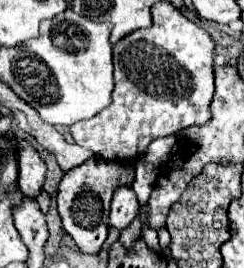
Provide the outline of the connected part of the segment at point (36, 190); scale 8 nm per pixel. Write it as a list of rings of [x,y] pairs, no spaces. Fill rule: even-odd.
[[[20,141],[18,149],[18,183],[24,197],[36,199],[44,189],[46,179],[46,163],[40,155],[24,141]]]

